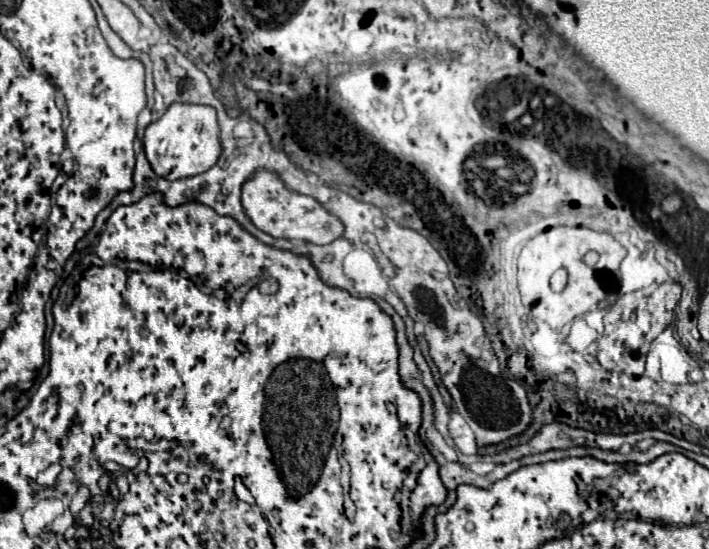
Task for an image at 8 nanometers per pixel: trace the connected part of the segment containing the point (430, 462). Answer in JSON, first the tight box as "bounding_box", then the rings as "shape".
{"bounding_box":[408,449,448,519],"shape":[[[425,449],[420,454],[426,462],[426,467],[418,475],[418,485],[412,489],[410,499],[408,499],[408,511],[412,518],[417,519],[421,518],[427,507],[444,503],[446,493],[448,493],[440,481],[438,465],[430,452]]]}

